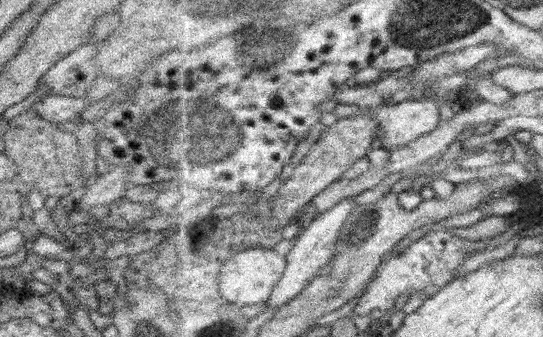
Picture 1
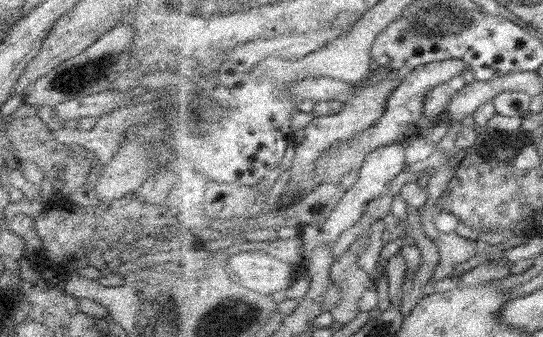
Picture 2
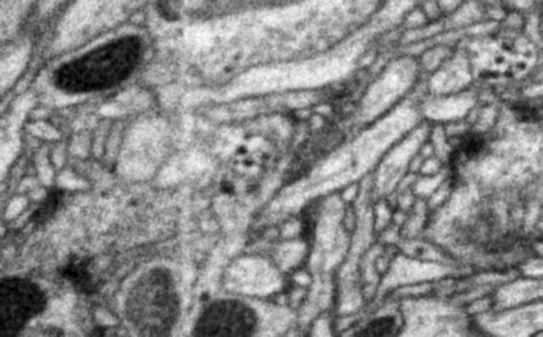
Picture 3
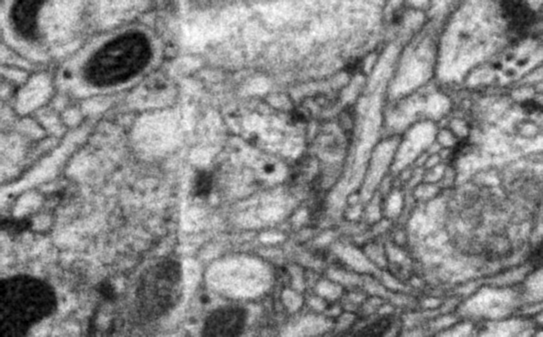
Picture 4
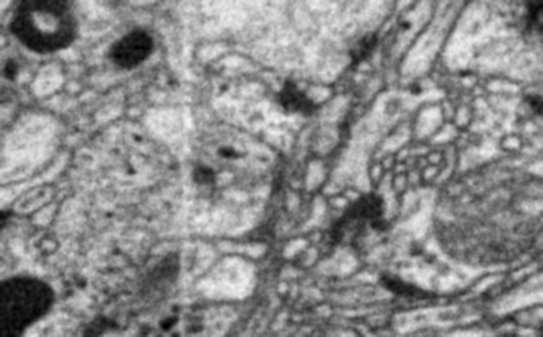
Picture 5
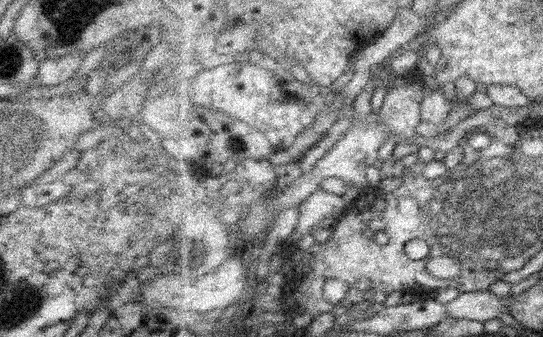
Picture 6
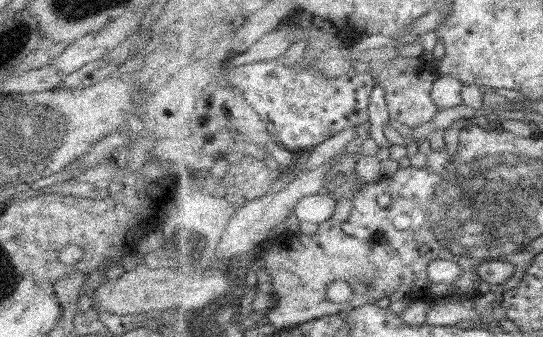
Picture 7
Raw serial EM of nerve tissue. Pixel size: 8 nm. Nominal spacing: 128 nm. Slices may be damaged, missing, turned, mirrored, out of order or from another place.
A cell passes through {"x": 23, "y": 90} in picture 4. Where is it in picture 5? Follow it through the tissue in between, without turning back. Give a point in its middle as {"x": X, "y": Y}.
{"x": 49, "y": 77}

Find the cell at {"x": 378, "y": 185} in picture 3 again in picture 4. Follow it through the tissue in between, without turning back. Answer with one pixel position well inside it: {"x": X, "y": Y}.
{"x": 422, "y": 136}

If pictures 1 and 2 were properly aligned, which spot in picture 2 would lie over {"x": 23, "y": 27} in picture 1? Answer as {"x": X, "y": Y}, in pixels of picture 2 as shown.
{"x": 30, "y": 29}

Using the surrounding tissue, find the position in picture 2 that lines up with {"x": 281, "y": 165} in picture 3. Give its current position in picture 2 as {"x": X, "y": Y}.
{"x": 278, "y": 163}

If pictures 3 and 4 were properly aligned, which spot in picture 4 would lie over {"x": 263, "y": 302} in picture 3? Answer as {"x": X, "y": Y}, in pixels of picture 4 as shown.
{"x": 266, "y": 302}

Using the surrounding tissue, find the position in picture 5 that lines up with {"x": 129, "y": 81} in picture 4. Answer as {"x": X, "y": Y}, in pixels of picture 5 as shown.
{"x": 130, "y": 80}

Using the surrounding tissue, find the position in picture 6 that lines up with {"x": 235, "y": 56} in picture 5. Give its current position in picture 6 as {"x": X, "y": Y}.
{"x": 235, "y": 53}

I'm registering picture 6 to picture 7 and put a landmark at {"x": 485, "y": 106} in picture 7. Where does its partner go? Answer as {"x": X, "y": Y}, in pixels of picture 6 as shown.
{"x": 487, "y": 109}

